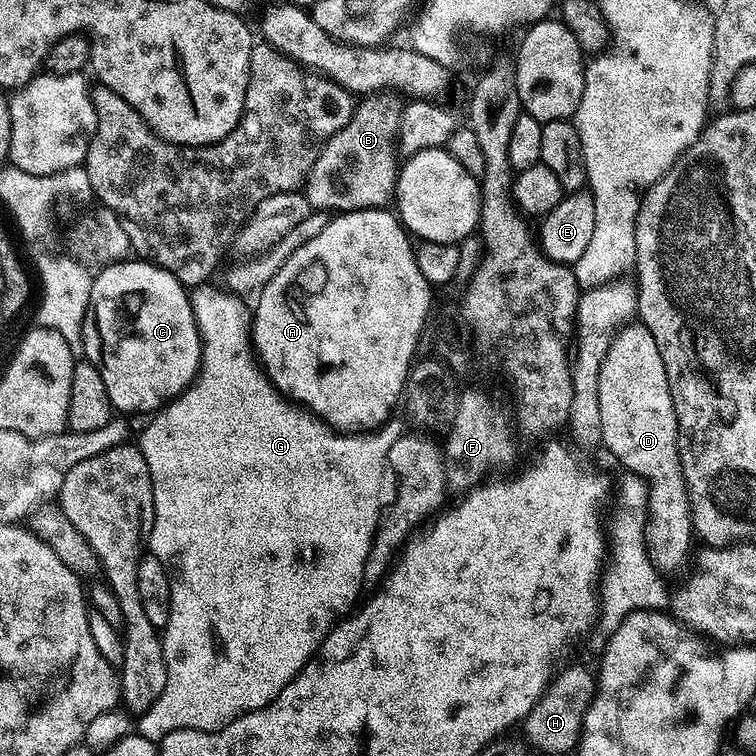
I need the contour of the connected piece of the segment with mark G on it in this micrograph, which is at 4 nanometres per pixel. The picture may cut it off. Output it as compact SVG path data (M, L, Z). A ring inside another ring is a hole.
M212 282L198 284L190 292L192 313L200 331L201 343L200 370L196 379L185 390L184 395L164 405L149 419L152 421L145 426L144 433L138 439L139 450L146 458L146 466L150 470L154 494L152 531L146 537L146 544L151 555L162 561L172 577L170 622L162 630L166 690L162 690L162 698L158 698L158 702L154 702L150 710L141 712L138 716L139 735L157 742L164 740L166 734L178 730L217 732L238 718L266 707L274 698L278 698L280 691L316 655L333 624L361 599L360 587L366 584L364 567L380 519L379 496L384 492L384 472L386 476L389 471L390 446L394 446L394 442L398 442L398 438L406 431L406 425L402 421L390 418L370 432L341 434L329 428L319 416L313 416L307 408L281 396L250 353L252 317L249 305L247 308L243 299L225 291L216 292L214 285Z

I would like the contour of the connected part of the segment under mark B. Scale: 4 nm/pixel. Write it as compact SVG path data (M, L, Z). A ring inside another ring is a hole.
M395 91L365 95L352 109L352 116L324 142L318 158L302 185L313 209L329 214L384 208L393 199L398 175L398 141L405 101Z

